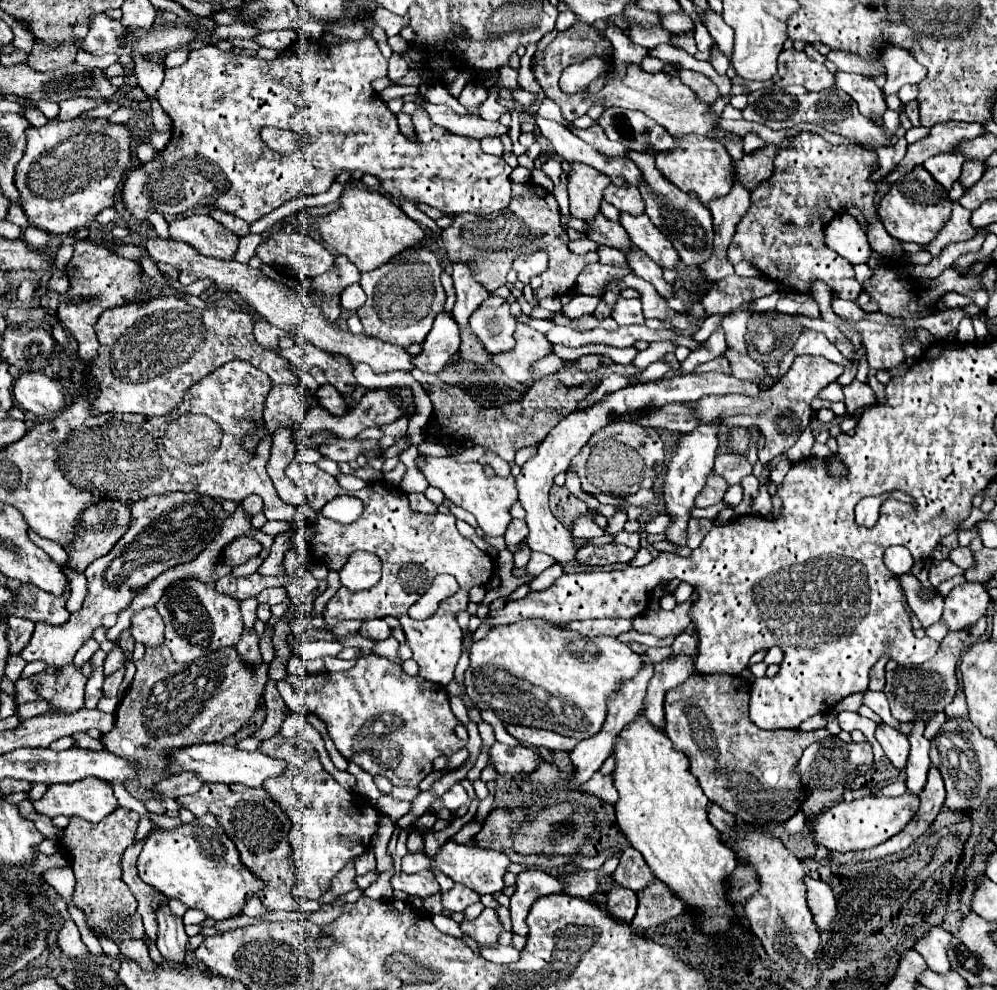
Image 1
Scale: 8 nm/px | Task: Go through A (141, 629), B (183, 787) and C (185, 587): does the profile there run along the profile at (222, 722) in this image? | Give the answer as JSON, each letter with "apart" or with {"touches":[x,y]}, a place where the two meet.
{"A":{"touches":[154,646]},"B":{"touches":[163,781]},"C":{"touches":[174,658]}}

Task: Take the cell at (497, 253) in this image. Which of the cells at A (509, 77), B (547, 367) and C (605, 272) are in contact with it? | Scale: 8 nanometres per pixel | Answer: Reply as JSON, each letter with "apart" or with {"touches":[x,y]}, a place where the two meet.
{"A":"apart","B":"apart","C":{"touches":[581,271]}}

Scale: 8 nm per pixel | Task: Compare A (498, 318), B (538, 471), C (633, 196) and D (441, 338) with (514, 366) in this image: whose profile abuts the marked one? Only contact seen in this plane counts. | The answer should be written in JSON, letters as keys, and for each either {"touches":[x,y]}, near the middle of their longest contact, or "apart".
{"A":{"touches":[512,346]},"B":"apart","C":"apart","D":"apart"}

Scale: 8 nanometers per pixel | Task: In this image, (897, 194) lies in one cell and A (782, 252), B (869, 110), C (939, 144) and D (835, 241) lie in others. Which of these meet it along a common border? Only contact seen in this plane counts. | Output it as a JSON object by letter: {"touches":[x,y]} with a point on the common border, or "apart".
{"A":{"touches":[884,228]},"B":"apart","C":{"touches":[905,173]},"D":"apart"}

